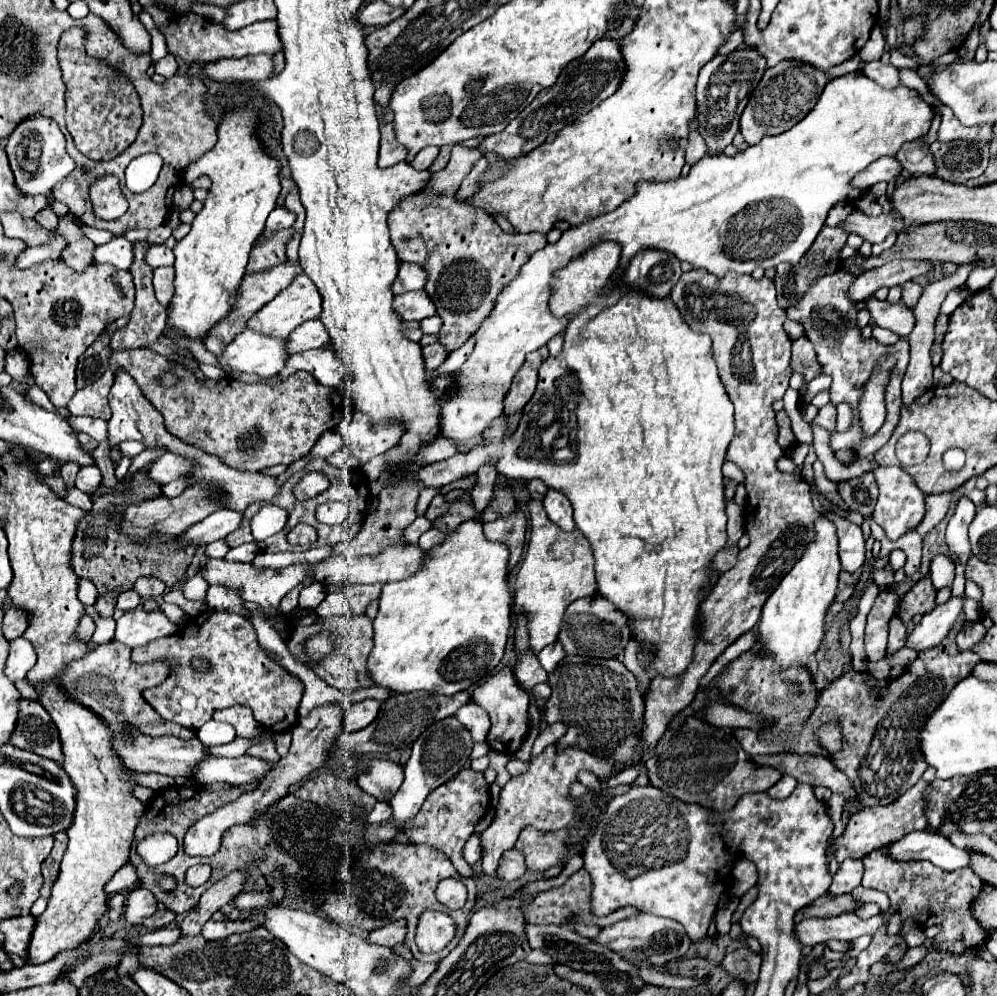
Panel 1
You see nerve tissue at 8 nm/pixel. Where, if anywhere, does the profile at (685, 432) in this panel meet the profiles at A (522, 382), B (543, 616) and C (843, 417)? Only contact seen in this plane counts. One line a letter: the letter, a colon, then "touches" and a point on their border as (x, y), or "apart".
A: touches (536, 384)
B: touches (592, 555)
C: apart

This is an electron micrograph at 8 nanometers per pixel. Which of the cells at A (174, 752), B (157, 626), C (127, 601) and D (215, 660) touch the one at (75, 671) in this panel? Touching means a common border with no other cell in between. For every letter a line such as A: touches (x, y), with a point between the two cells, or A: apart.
A: touches (151, 735)
B: touches (122, 643)
C: apart
D: touches (153, 685)

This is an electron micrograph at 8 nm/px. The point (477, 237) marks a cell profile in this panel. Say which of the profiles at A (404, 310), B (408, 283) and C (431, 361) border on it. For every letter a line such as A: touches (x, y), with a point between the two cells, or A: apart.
A: touches (431, 300)
B: touches (421, 266)
C: touches (444, 346)

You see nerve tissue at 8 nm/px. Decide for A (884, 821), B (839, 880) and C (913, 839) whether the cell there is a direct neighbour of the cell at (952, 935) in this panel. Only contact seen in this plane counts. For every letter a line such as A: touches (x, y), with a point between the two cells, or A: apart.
A: touches (871, 852)
B: touches (863, 871)
C: touches (921, 860)

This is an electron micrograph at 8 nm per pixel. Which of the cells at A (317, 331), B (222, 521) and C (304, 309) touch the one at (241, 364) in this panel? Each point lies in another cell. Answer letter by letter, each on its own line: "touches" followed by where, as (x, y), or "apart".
A: touches (287, 347)
B: apart
C: touches (266, 334)

